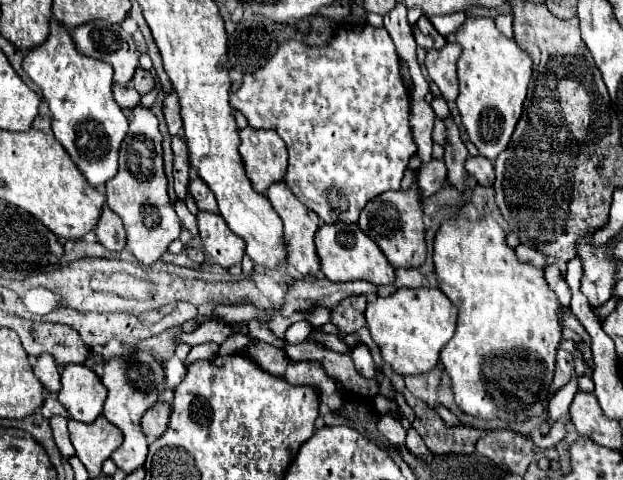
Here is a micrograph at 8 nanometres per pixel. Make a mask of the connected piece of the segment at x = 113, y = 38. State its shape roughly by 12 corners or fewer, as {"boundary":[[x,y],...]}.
{"boundary":[[92,20],[70,30],[80,54],[114,68],[126,84],[136,44],[118,24]]}

